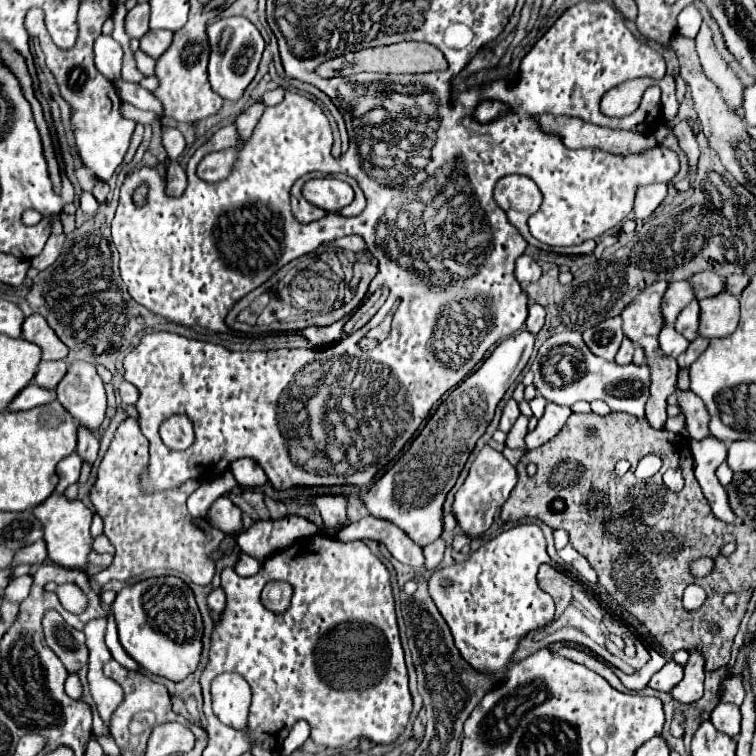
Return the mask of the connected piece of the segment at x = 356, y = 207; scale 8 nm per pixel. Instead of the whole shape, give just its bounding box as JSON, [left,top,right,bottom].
[341,175,365,217]

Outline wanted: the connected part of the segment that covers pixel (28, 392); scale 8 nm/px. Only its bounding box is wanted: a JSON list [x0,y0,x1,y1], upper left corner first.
[7,383,53,411]

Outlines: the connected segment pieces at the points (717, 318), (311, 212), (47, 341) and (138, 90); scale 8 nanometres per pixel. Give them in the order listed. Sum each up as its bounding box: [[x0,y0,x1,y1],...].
[[699,293,739,339],[291,183,327,225],[23,315,67,359],[115,79,161,115]]

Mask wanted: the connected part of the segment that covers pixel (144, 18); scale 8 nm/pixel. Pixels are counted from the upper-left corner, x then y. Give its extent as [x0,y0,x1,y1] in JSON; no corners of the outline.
[125,3,149,39]

